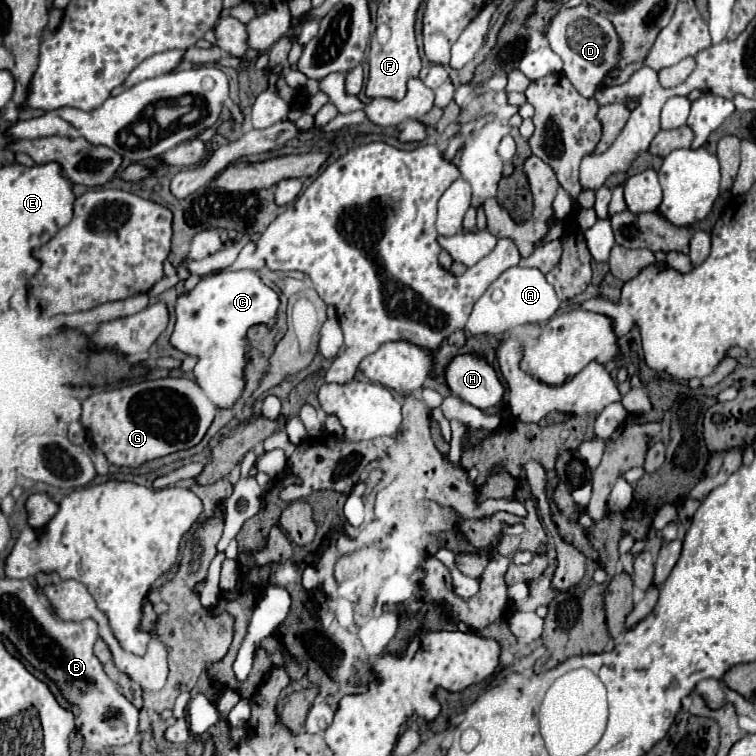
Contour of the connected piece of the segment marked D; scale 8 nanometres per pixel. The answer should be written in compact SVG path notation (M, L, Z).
M581 4L577 8L563 6L563 10L559 10L559 14L551 20L547 28L547 40L549 46L563 60L563 74L585 98L591 98L599 88L599 84L603 82L603 78L615 68L615 62L619 62L621 58L621 46L623 46L611 22L597 12L591 12L587 4Z

